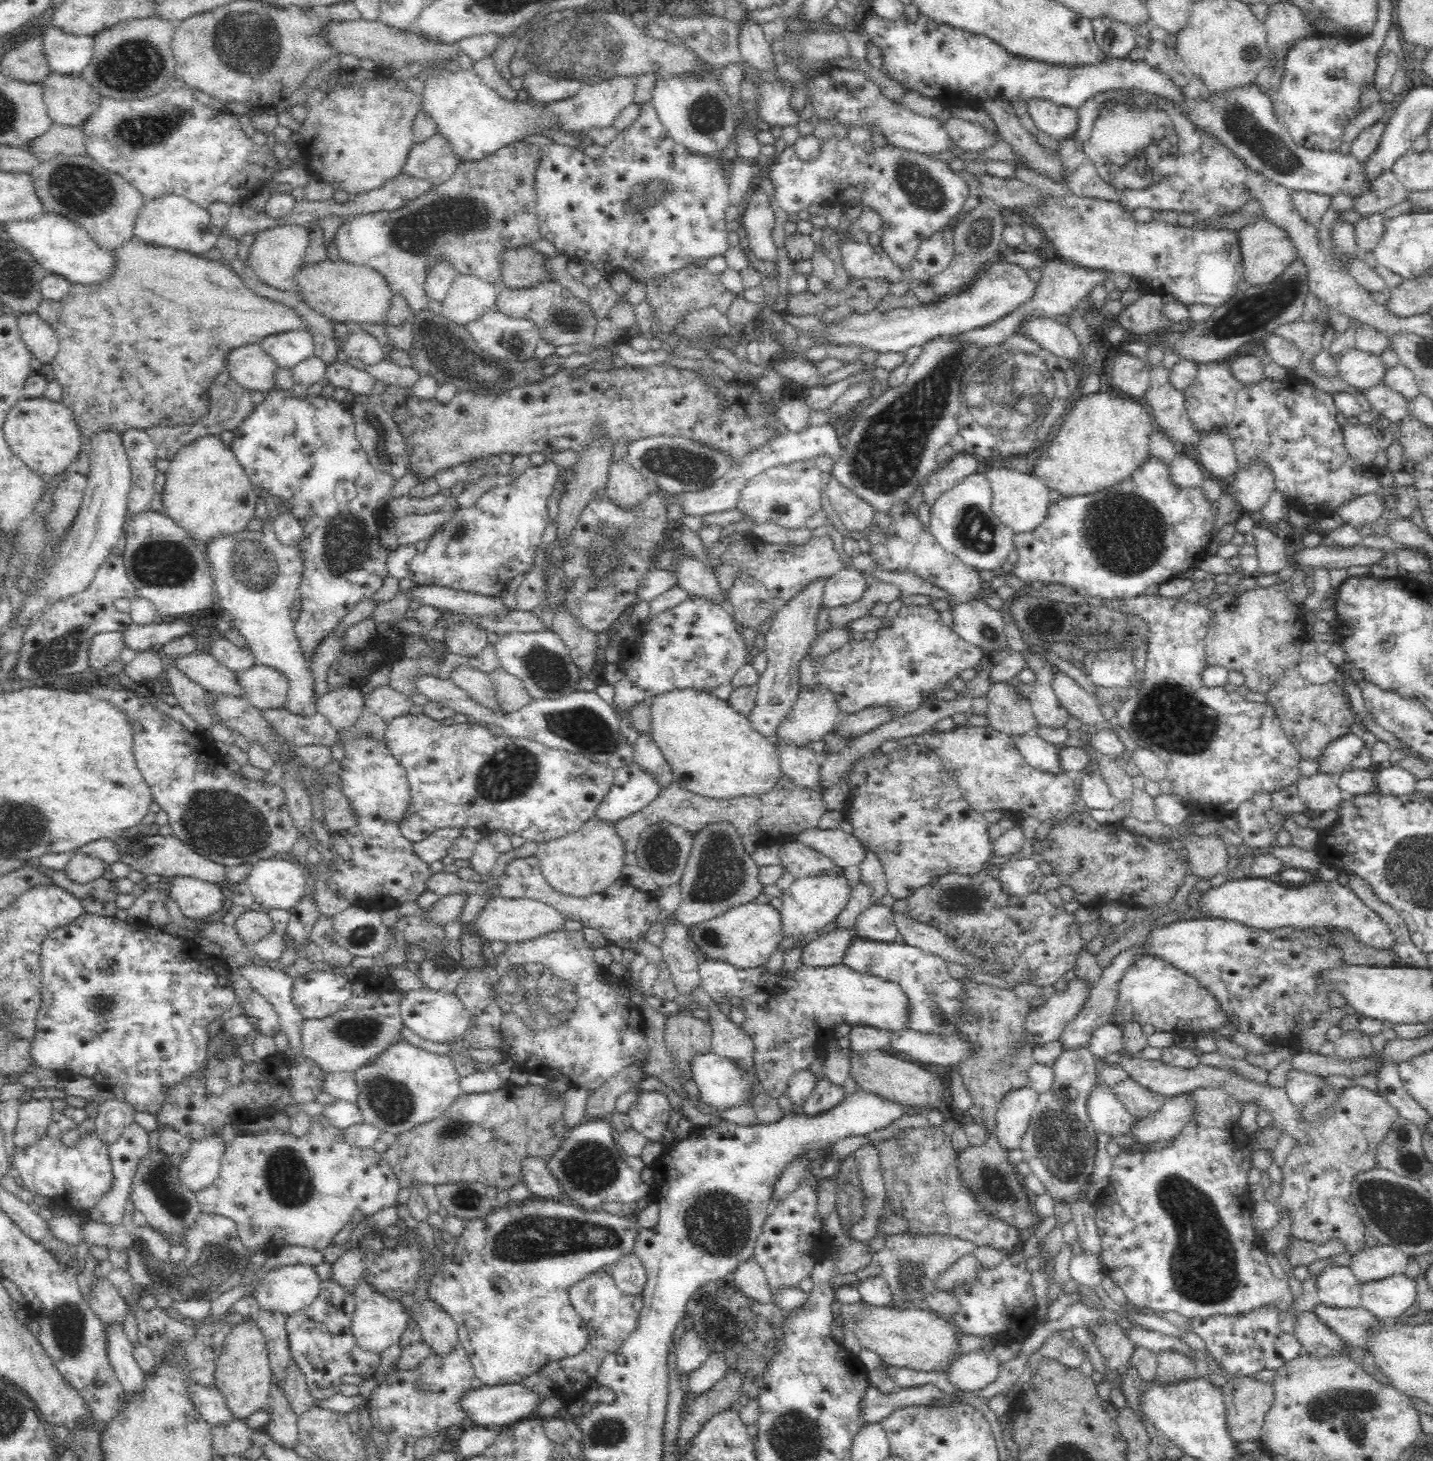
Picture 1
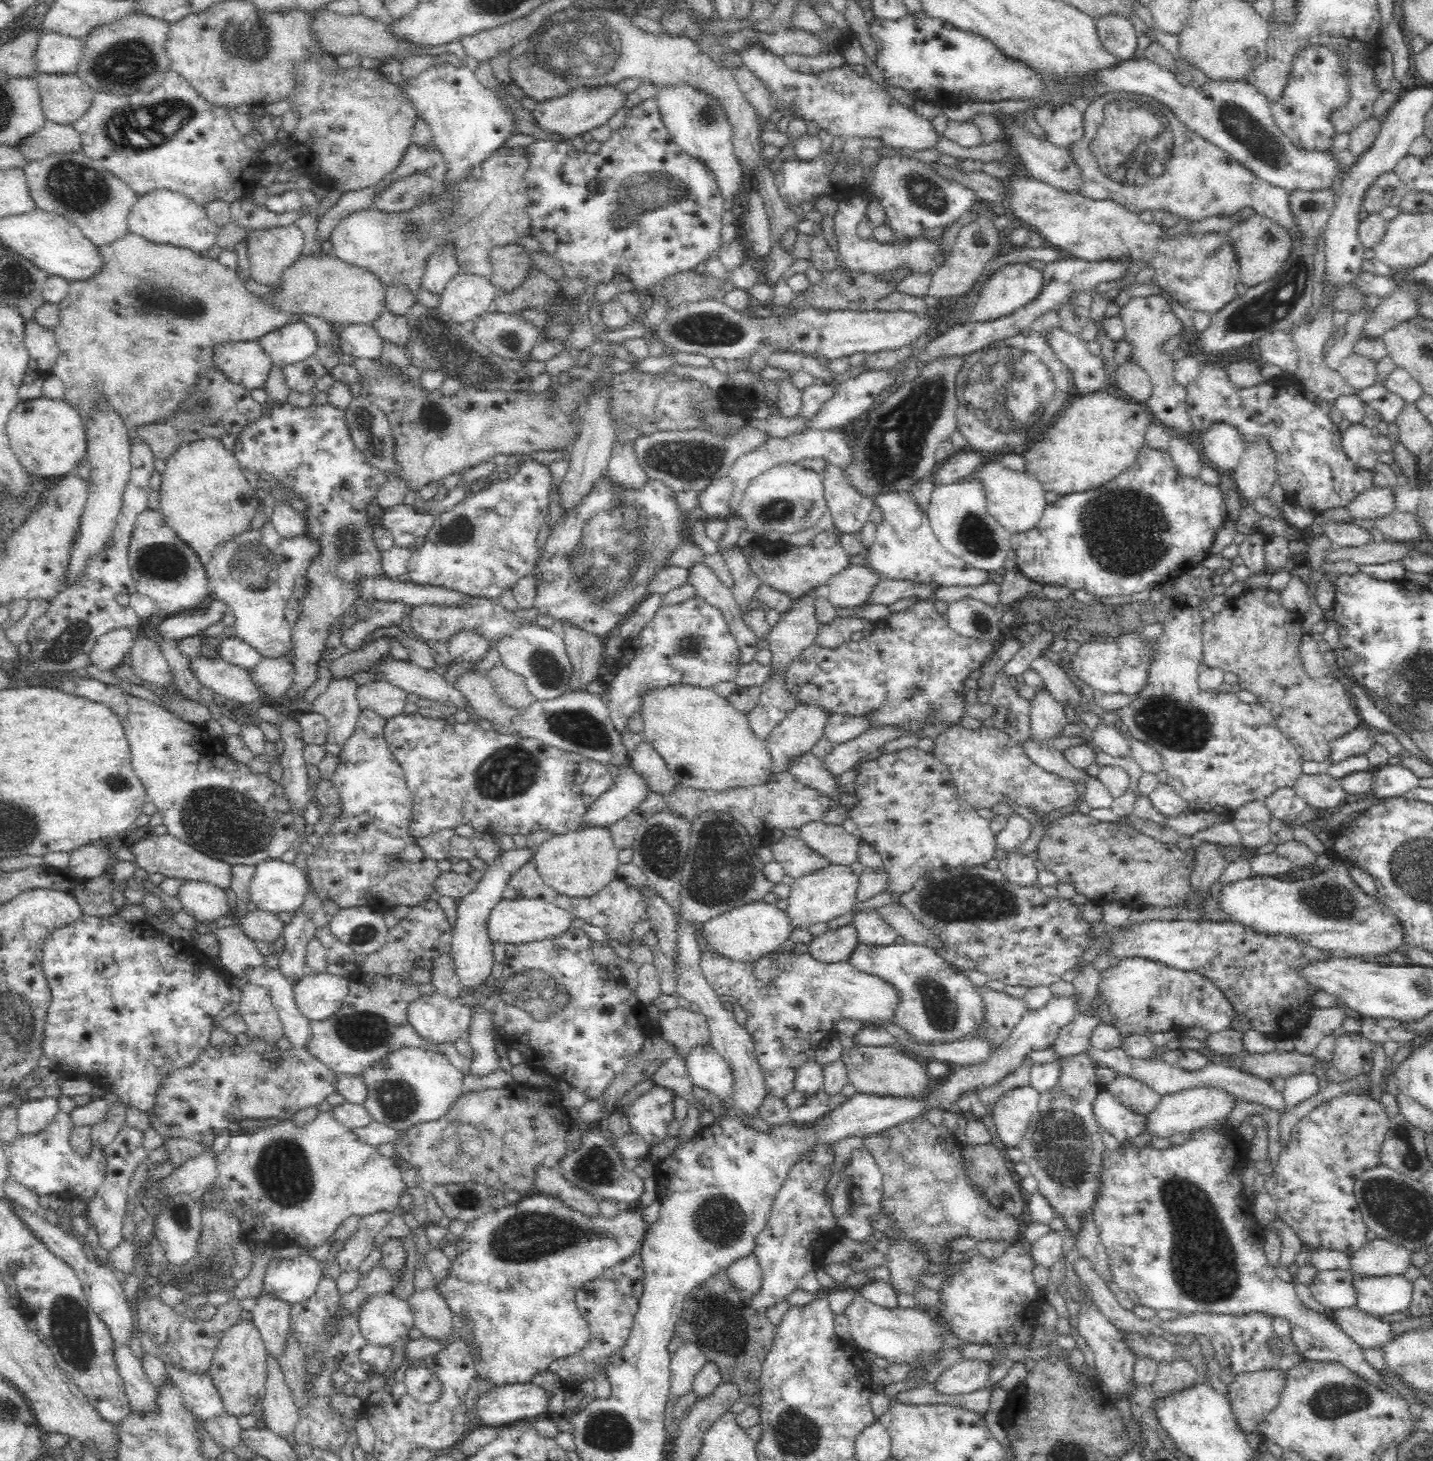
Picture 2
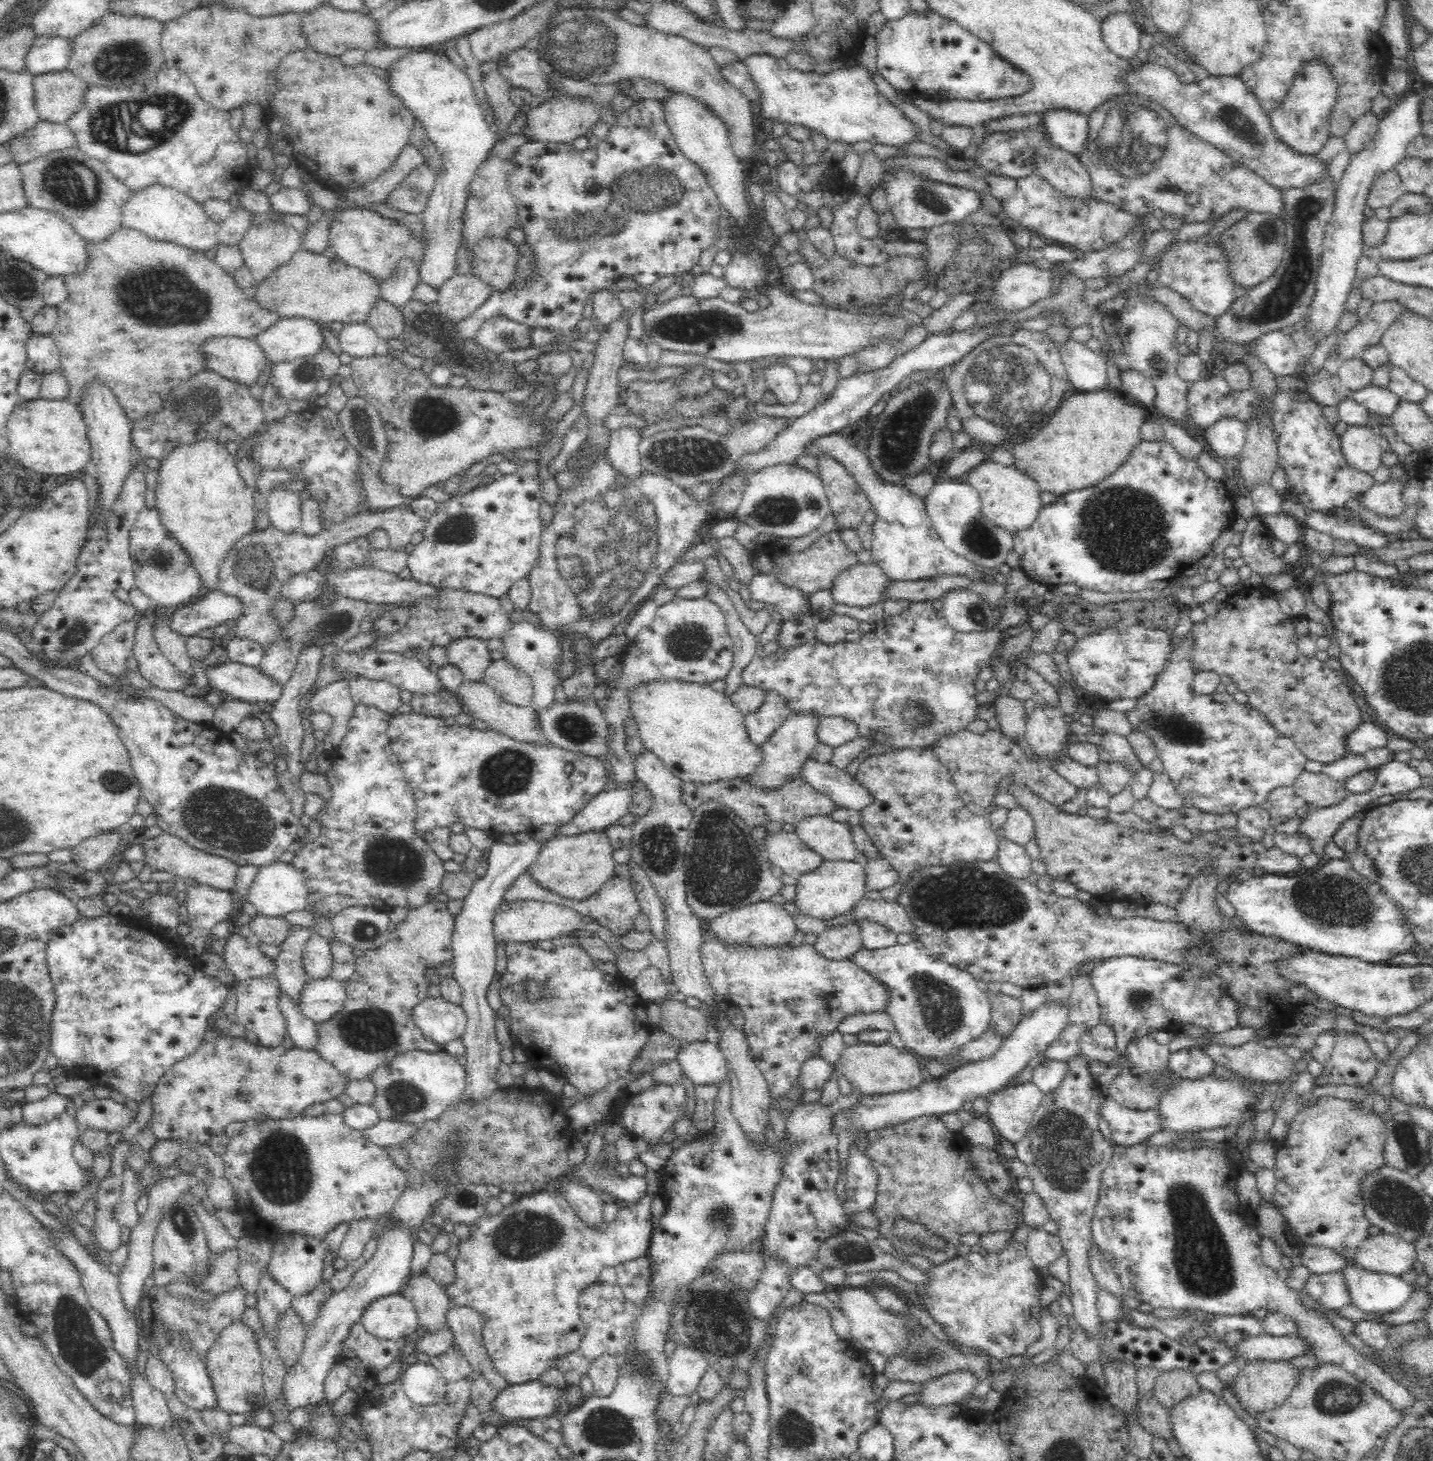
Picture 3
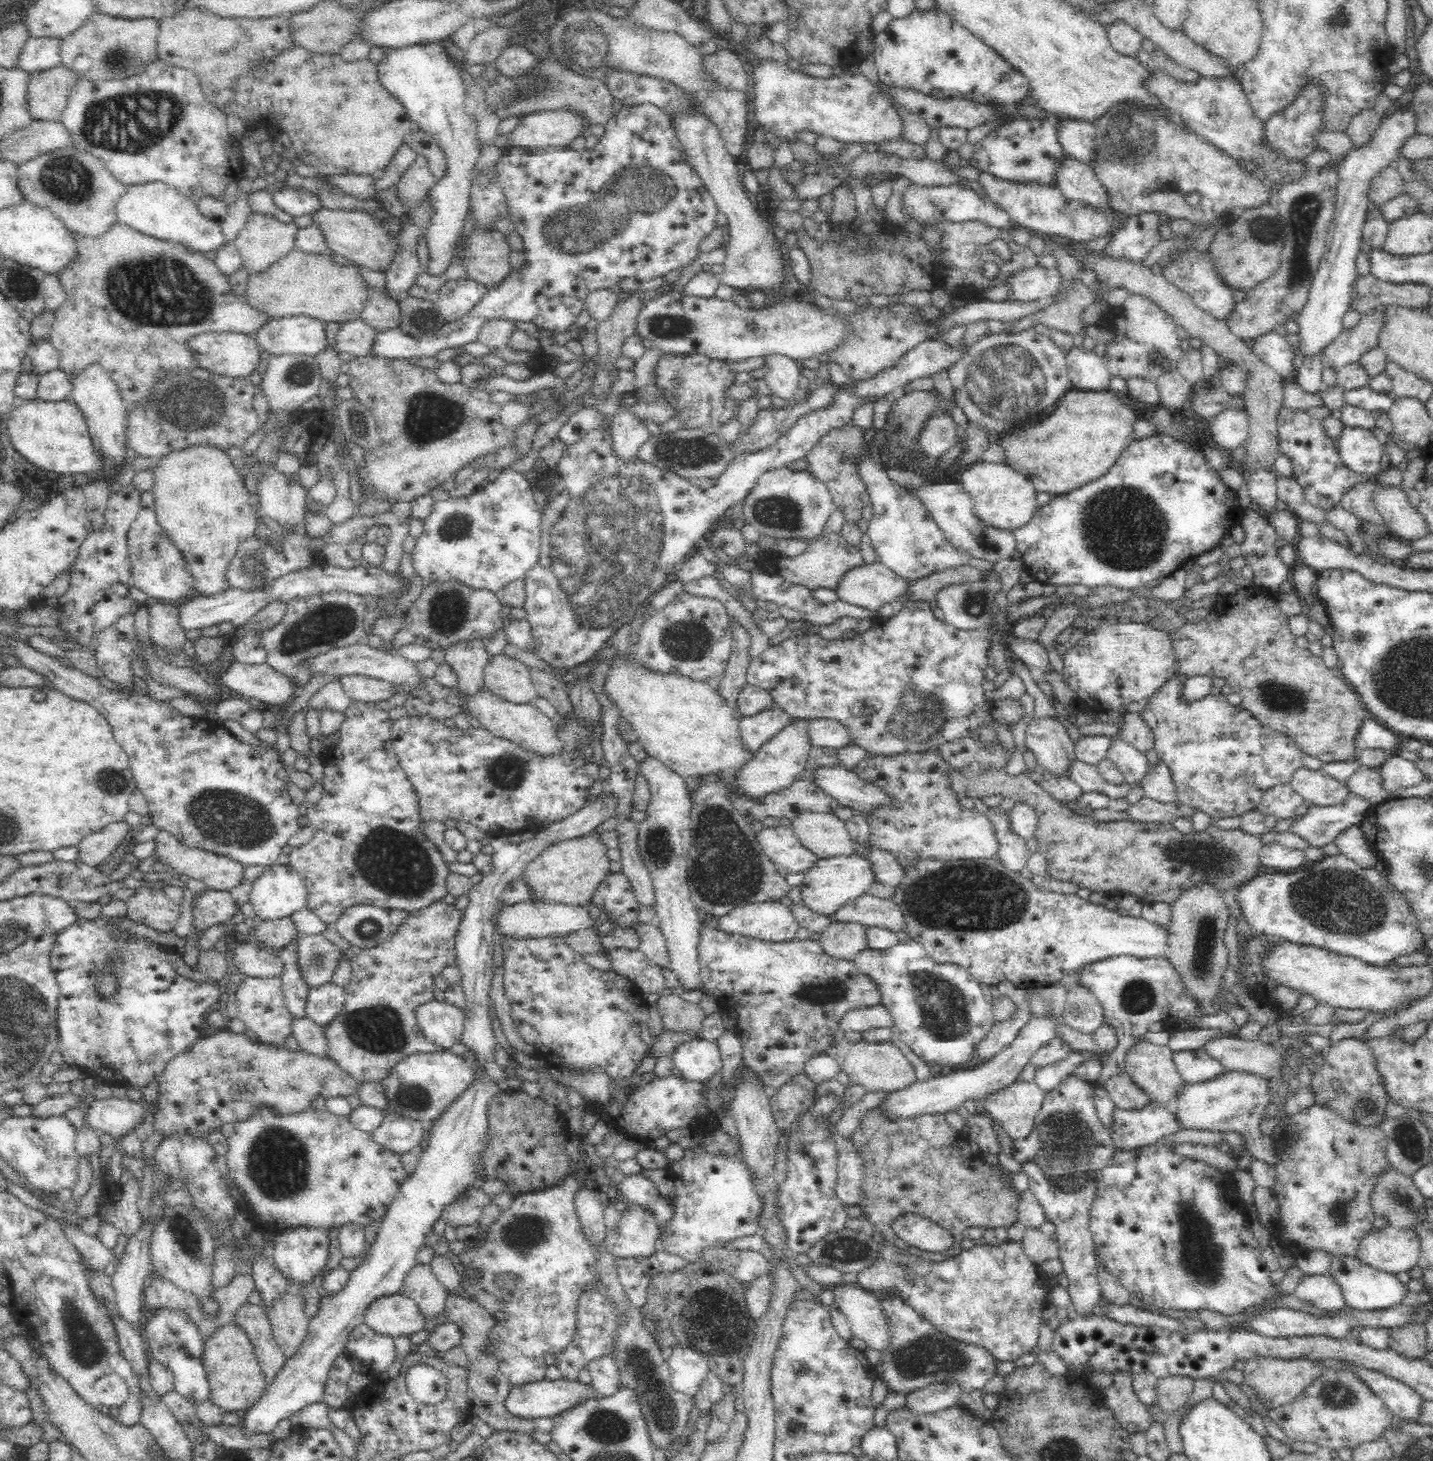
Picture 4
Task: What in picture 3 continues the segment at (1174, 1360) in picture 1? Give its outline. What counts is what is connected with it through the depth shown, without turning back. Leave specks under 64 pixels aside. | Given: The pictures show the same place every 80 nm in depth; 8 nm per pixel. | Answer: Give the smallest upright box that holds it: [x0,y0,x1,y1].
[1153,1370,1196,1411]

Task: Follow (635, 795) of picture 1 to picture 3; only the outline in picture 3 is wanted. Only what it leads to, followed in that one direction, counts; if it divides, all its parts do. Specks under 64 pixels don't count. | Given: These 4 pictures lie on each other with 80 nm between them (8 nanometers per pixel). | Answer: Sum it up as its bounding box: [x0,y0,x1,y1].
[552,786,632,838]

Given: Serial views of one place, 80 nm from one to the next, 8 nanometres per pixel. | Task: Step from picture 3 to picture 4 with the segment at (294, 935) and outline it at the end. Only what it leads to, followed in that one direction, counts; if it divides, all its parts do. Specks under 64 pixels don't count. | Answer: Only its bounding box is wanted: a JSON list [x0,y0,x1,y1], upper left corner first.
[279,940,311,1018]

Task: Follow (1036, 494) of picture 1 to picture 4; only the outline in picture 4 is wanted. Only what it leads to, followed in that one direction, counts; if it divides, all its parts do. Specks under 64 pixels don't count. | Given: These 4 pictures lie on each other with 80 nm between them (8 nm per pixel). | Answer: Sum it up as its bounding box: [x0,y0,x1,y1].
[958,460,1037,531]

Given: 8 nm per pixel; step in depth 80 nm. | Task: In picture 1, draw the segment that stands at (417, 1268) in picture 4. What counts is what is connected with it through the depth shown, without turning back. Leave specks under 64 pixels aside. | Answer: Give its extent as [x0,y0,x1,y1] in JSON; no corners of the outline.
[412,1295,459,1353]

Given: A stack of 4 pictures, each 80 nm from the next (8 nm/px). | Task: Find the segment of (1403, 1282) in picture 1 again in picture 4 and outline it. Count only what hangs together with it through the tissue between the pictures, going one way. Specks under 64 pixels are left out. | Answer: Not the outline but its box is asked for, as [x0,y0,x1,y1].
[1327,1255,1408,1310]

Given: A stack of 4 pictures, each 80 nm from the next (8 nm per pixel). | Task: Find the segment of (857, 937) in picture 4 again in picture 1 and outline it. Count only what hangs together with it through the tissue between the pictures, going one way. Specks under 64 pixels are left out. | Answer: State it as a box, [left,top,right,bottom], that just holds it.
[801,928,857,966]

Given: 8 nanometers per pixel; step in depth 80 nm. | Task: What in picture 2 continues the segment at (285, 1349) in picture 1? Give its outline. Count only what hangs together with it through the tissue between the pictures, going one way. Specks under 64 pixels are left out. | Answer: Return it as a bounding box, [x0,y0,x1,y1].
[253,1291,292,1358]

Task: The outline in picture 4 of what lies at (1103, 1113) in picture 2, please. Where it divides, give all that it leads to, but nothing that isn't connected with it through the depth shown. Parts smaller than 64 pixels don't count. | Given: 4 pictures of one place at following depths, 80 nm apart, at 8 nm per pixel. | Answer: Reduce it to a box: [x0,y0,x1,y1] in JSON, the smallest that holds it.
[1112,1103,1184,1150]

